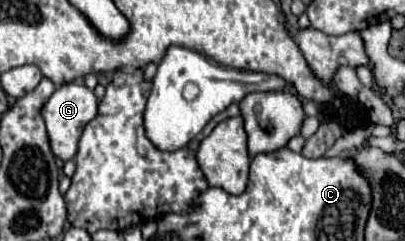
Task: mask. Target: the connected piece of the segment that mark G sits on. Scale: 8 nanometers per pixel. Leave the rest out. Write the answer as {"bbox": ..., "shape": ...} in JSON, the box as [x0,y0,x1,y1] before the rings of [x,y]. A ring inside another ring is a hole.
{"bbox":[42,82,98,162],"shape":[[[68,82],[68,84],[62,84],[60,88],[54,90],[54,94],[42,106],[42,118],[46,122],[50,148],[58,158],[62,158],[66,162],[66,160],[72,160],[76,156],[78,138],[80,138],[84,126],[96,116],[96,112],[98,112],[96,108],[98,108],[98,100],[96,100],[94,92],[84,84]]]}

